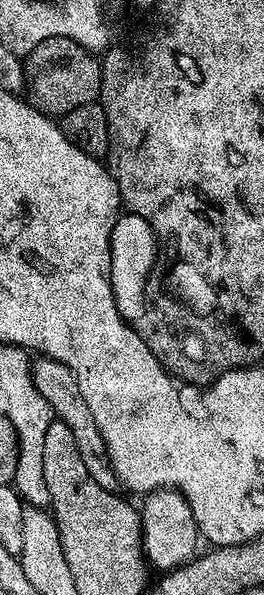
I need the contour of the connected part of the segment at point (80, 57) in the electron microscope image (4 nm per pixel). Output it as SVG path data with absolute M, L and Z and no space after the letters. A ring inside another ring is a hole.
M46 39L28 52L23 63L27 100L53 119L63 118L74 107L93 104L99 98L101 58L74 43L74 39Z

